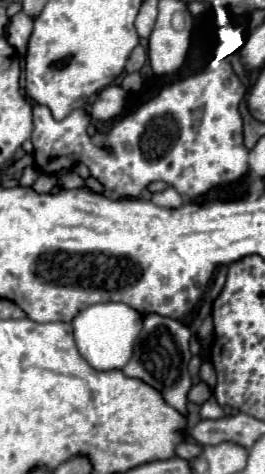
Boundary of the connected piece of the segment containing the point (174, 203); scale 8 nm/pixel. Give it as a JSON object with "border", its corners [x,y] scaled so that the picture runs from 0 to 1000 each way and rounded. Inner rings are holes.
{"border":[[[630,397],[615,405],[577,409],[570,426],[592,435],[615,435],[615,439],[675,439],[691,430],[691,418],[675,405],[660,405],[660,397]]]}

